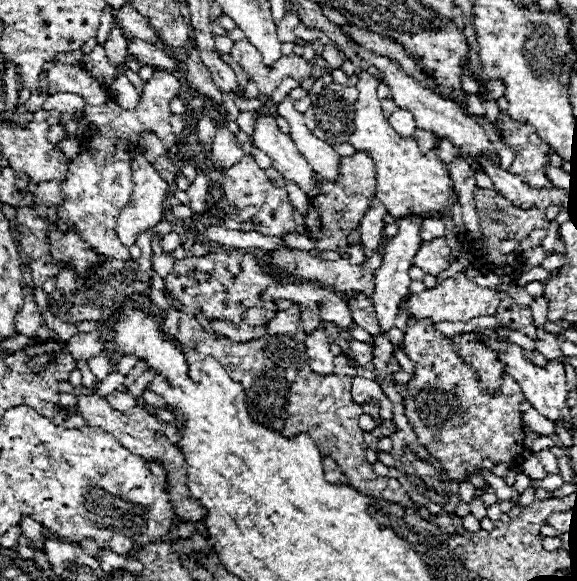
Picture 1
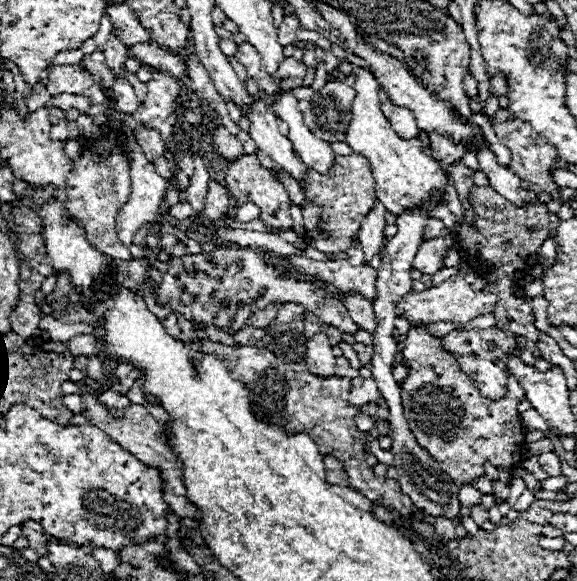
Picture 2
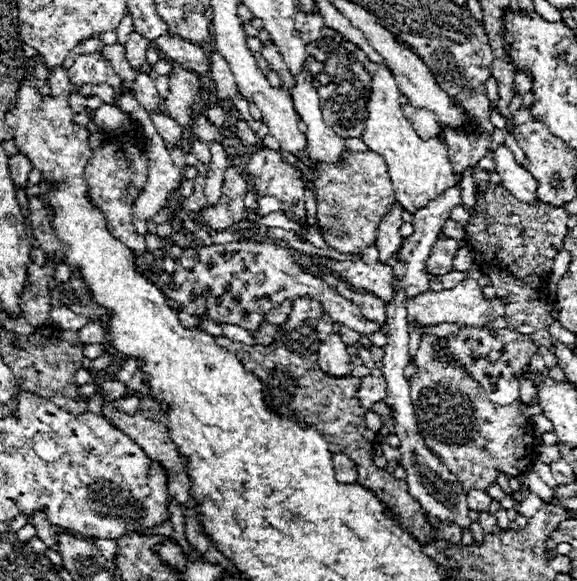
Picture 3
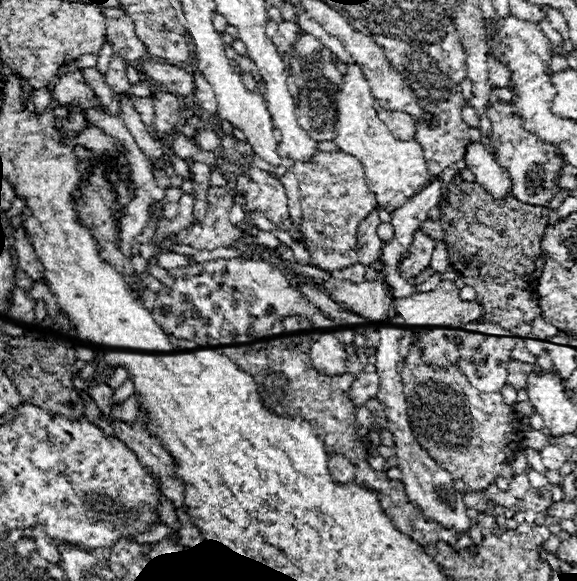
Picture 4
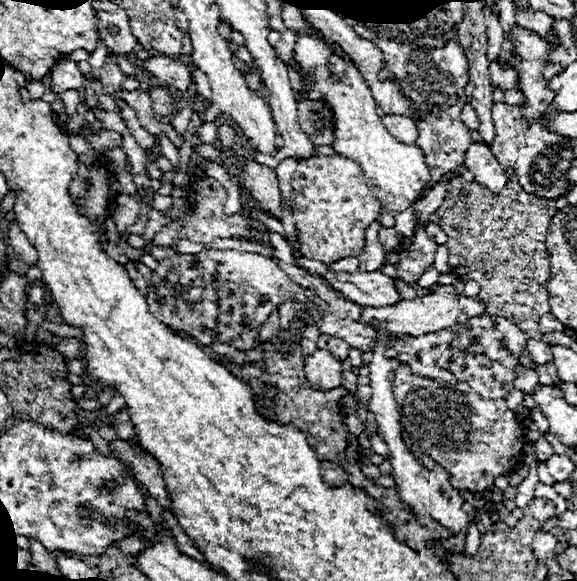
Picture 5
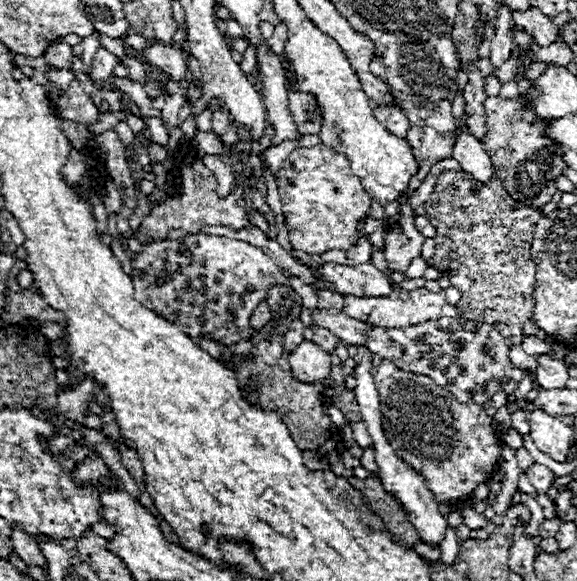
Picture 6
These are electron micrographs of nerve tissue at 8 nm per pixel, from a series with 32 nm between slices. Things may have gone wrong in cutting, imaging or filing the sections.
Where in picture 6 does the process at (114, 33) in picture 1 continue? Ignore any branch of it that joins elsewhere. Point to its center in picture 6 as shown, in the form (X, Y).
(104, 62)

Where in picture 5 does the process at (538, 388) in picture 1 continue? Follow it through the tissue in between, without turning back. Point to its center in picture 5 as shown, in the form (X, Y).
(568, 425)

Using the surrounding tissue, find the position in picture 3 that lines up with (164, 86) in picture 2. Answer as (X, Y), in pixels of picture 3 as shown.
(185, 78)

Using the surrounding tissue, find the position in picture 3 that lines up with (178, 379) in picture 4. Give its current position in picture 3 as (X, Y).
(185, 376)

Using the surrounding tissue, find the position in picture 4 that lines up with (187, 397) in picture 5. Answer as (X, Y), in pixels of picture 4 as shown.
(194, 388)

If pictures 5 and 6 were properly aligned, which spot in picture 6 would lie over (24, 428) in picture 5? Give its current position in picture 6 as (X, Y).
(8, 410)

